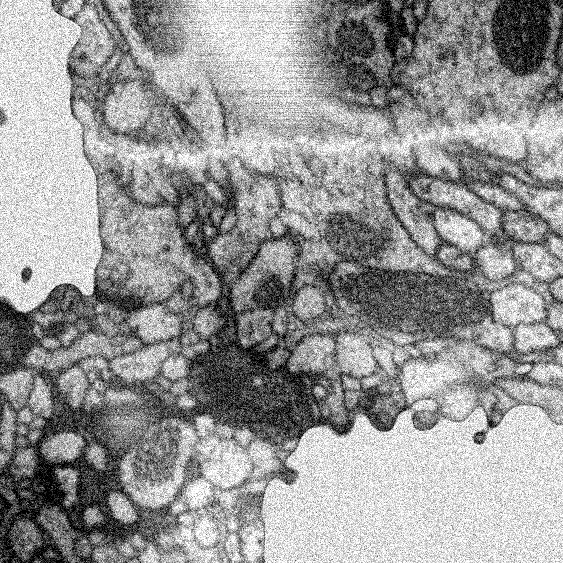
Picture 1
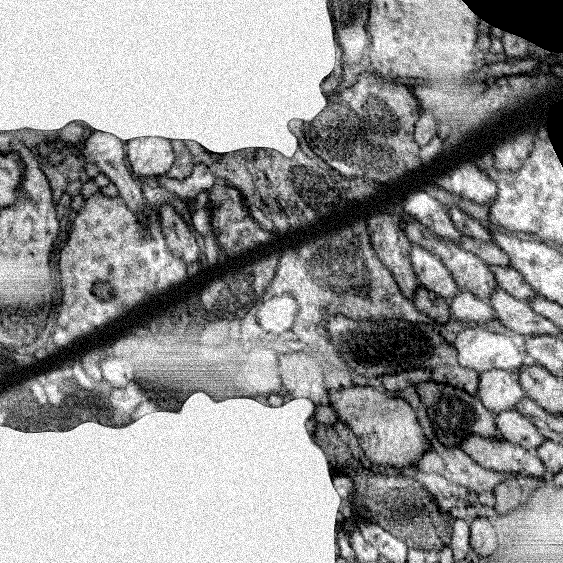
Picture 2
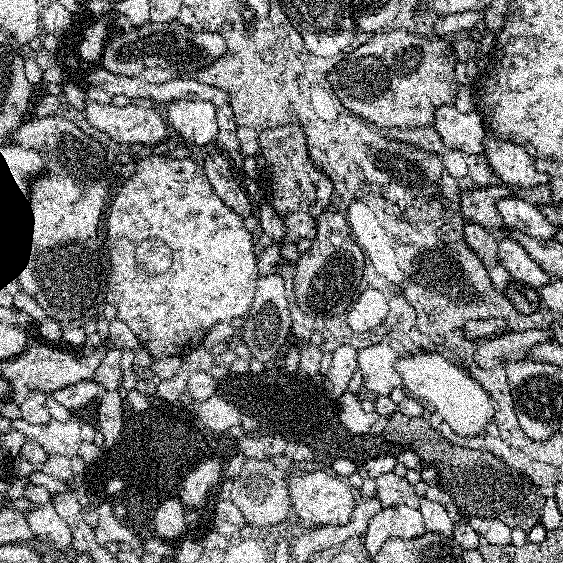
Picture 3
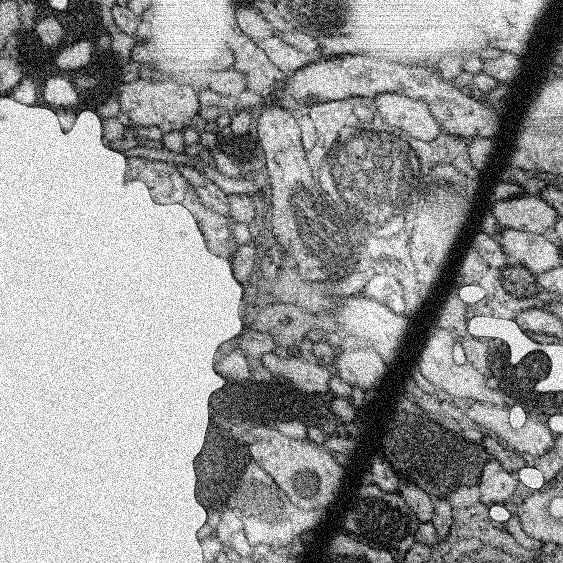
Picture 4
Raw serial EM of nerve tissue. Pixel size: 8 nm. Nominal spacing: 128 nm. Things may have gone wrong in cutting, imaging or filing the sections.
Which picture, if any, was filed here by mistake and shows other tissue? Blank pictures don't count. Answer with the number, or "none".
none

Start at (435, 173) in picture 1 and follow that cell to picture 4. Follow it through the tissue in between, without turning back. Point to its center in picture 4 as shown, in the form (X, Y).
(529, 213)

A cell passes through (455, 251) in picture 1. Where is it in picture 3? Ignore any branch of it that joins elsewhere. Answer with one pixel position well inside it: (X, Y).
(526, 299)

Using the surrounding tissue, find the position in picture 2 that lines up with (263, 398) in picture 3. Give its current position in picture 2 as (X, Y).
(172, 386)

